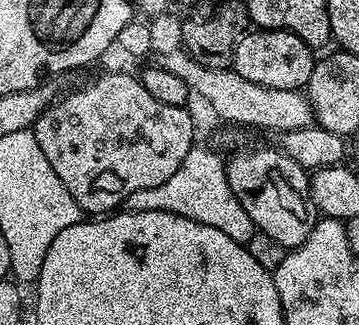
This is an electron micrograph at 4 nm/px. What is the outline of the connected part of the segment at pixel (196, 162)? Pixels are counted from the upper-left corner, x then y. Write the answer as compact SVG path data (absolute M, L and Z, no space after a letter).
M201 146L191 148L181 167L177 168L166 182L155 188L131 193L123 206L126 211L171 211L187 219L197 220L198 223L218 228L230 239L243 245L257 232L248 212L241 207L240 201L229 187L224 159Z

